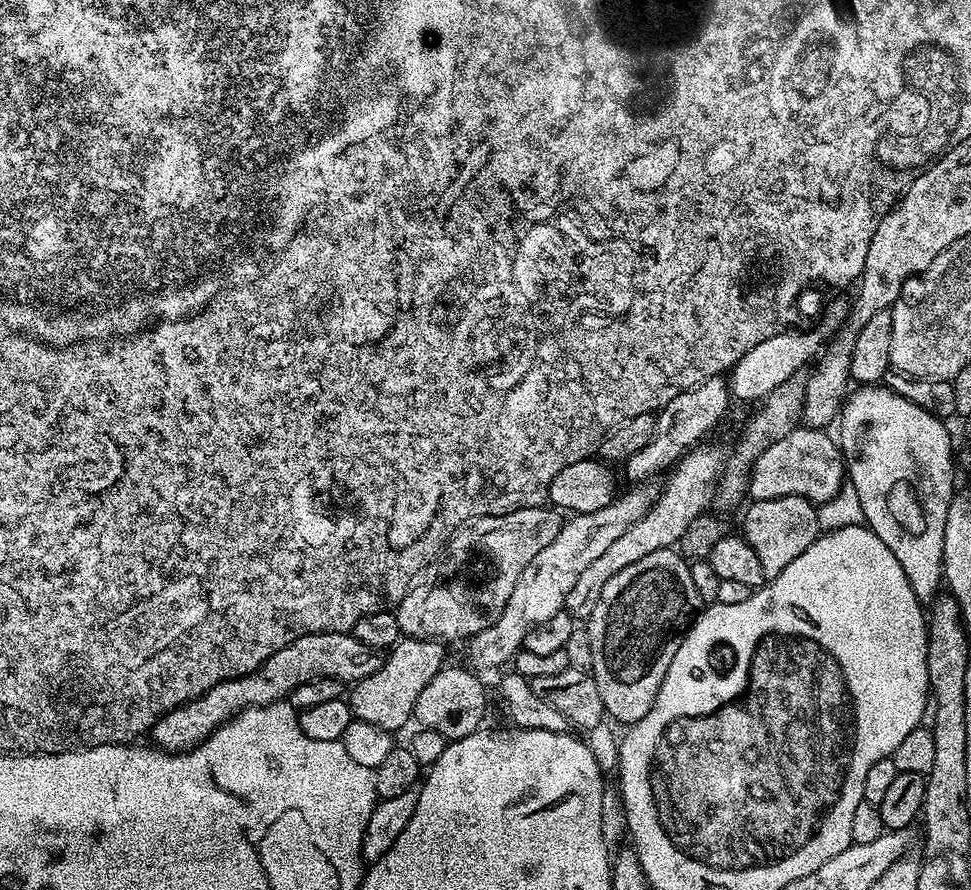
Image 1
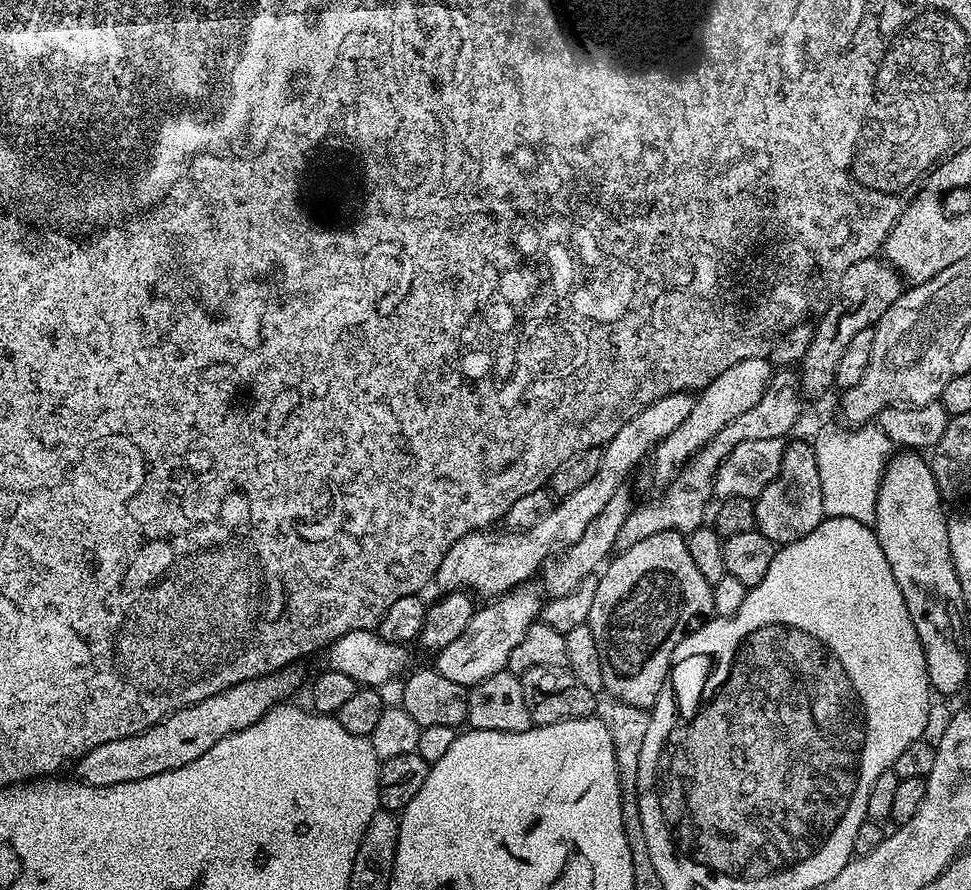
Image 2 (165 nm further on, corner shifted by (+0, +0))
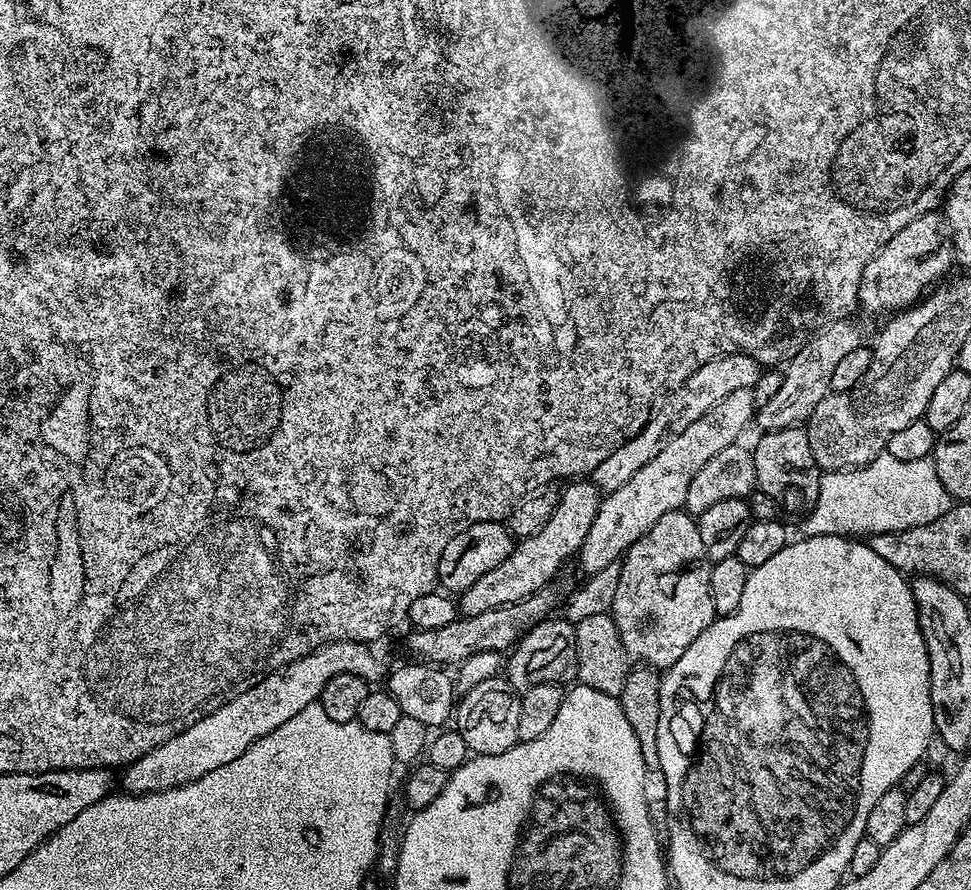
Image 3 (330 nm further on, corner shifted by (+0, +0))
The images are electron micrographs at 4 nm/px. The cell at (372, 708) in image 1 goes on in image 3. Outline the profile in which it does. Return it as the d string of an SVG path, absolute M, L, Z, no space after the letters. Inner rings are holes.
M580 478L569 488L565 487L560 494L560 501L546 526L538 530L532 536L523 537L513 547L512 552L490 574L482 574L474 586L459 593L458 612L461 617L483 614L486 610L494 610L498 606L513 604L524 600L530 594L541 592L543 588L549 587L553 582L560 567L568 559L579 553L582 542L586 542L586 534L590 534L590 524L594 522L594 514L598 514L602 493L595 484L587 479Z

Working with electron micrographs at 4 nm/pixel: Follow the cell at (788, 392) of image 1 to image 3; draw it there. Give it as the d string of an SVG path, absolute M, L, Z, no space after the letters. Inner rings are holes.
M929 210L925 216L919 216L910 221L894 238L890 238L875 254L866 262L860 279L860 299L858 301L861 309L868 312L895 313L897 310L910 308L917 303L933 286L939 285L945 279L948 267L954 264L954 249L946 225L941 213Z

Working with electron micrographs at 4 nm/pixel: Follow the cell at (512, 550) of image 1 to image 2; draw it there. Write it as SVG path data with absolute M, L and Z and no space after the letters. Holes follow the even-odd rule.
M675 392L650 402L650 406L646 406L646 410L634 414L634 418L630 418L630 422L626 422L626 426L622 426L621 429L616 431L614 438L610 438L607 444L603 445L598 474L594 474L594 478L590 478L590 482L586 482L586 486L582 486L582 490L574 490L574 494L563 497L551 512L537 518L534 526L519 530L503 530L504 532L492 532L493 530L468 532L462 538L458 538L458 542L450 548L438 566L434 577L435 587L440 587L439 591L444 594L467 590L477 597L480 595L488 596L484 598L495 598L504 595L505 592L512 591L513 588L521 587L525 582L531 581L528 579L535 572L537 575L543 569L548 557L553 555L557 549L563 545L578 542L578 538L582 538L586 526L590 526L590 522L606 506L606 502L610 502L610 498L614 498L614 490L625 487L626 481L624 479L643 460L645 463L646 457L652 449L661 444L670 434L674 434L674 430L678 430L678 426L682 426L682 422L686 422L686 418L690 415L692 409L693 399L693 393Z

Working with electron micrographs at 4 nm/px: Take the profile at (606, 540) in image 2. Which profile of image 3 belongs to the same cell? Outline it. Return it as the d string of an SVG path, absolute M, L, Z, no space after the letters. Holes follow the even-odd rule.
M551 587L543 588L541 592L530 594L526 599L506 606L498 606L494 610L486 610L483 614L474 614L457 618L438 630L422 630L417 628L409 631L408 648L413 657L437 666L459 666L479 652L496 652L505 648L511 649L516 641L532 628L539 620L547 620L553 615L552 607L556 604L556 596Z

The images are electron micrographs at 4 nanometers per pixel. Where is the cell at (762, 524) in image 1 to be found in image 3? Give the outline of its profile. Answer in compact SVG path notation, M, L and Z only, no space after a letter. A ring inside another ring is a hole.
M797 426L763 433L756 448L751 449L757 489L776 500L788 512L807 514L818 502L818 486L822 469L814 462L814 450L810 450L807 427Z

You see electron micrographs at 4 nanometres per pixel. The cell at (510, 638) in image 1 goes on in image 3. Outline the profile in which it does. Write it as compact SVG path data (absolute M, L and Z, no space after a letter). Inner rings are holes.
M335 640L332 644L324 644L310 654L290 662L262 678L250 690L238 694L230 702L218 706L206 718L194 722L182 734L162 742L145 756L139 756L123 769L124 788L128 794L146 792L164 792L167 788L177 788L189 784L210 770L218 770L218 766L226 766L226 762L234 762L238 754L246 754L258 738L270 734L270 730L278 730L282 722L294 718L298 710L317 703L322 694L322 686L330 682L337 674L358 674L358 678L375 682L383 681L386 676L384 660L375 652L371 643L362 640Z

